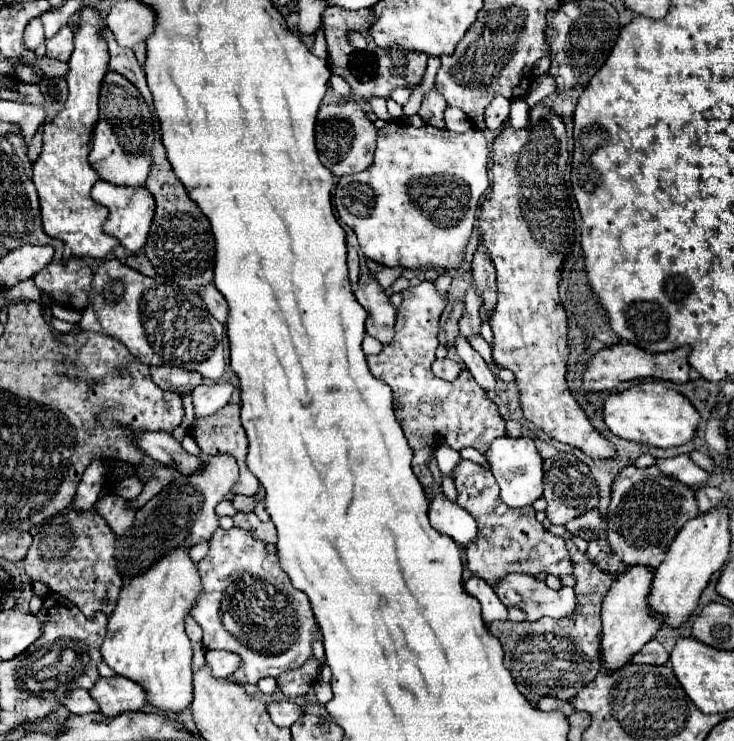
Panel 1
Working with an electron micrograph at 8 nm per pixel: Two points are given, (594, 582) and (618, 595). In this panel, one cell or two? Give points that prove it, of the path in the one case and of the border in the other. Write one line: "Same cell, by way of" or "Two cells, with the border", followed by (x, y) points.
Two cells, with the border (604, 667), (602, 651), (600, 651), (602, 640), (601, 610), (603, 600), (613, 583), (614, 575)

